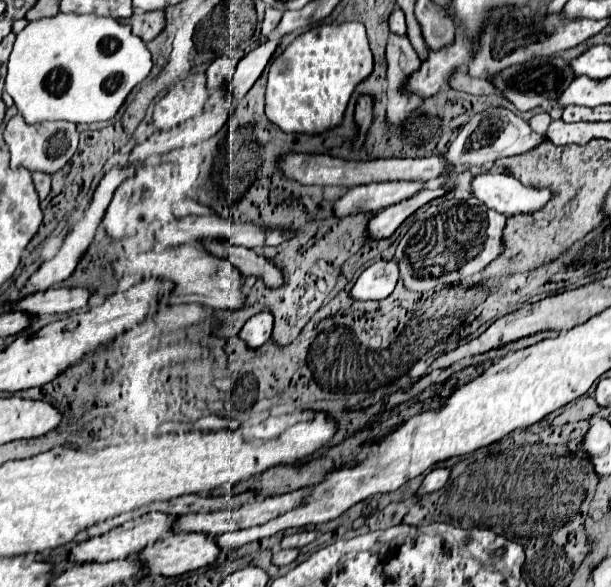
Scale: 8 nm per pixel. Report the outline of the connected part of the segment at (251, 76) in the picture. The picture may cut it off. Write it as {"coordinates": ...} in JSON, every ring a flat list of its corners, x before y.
{"coordinates":[[268,38,266,42,262,42,258,48,254,48,250,54,246,54,240,62,238,68,232,76,232,80,228,84,232,84,232,96,236,96,236,100,240,100,250,88,252,84,258,80,258,76,262,74,264,66,268,64,270,56,274,54,278,46,278,38]]}

